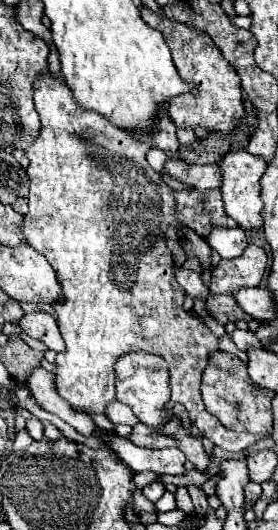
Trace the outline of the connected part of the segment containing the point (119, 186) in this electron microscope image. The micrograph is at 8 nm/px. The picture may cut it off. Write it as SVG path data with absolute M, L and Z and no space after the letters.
M44 74L40 76L36 82L34 82L34 104L36 104L36 110L40 114L40 122L42 122L42 130L40 130L40 136L34 140L34 144L26 150L26 156L30 158L30 166L26 170L28 178L30 178L30 192L28 192L28 214L24 216L24 222L20 226L20 232L26 236L28 244L32 248L36 248L40 254L46 256L46 260L52 264L52 268L56 270L56 276L58 276L58 282L62 286L62 298L58 298L58 302L52 302L52 308L56 312L56 320L58 320L58 328L60 328L60 334L66 342L66 350L56 354L56 388L58 388L58 394L78 412L84 412L84 414L104 414L106 412L106 406L110 402L116 400L116 360L122 358L124 354L128 352L150 352L150 354L156 354L156 356L162 356L168 364L168 374L170 374L170 402L180 402L186 412L188 412L190 420L193 426L198 430L205 433L205 437L213 440L215 446L221 447L225 451L240 452L248 446L252 446L254 442L258 442L262 436L254 436L254 434L248 434L248 432L232 432L228 430L218 418L214 418L210 412L206 412L206 406L202 402L202 394L200 394L200 378L202 378L202 370L208 362L208 354L210 350L218 350L218 338L210 332L210 328L194 318L190 312L186 312L182 308L182 302L184 302L184 290L182 286L178 286L176 278L174 278L174 258L172 258L172 252L166 248L166 230L170 224L174 224L180 232L182 224L178 224L178 220L174 218L174 198L170 198L170 192L172 188L162 180L162 176L152 170L146 162L146 150L150 148L150 144L140 144L136 142L134 138L130 138L130 134L122 132L120 128L112 126L102 114L94 112L94 110L84 110L78 102L74 102L74 94L72 90L60 82L60 80L54 80L52 74Z

